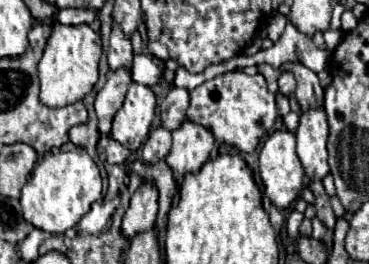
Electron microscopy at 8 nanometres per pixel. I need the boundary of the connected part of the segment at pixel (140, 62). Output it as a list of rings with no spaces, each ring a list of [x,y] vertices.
[[[136,55],[132,63],[132,79],[142,83],[142,85],[154,85],[162,79],[162,69],[158,67],[156,61],[152,61],[146,55]]]

